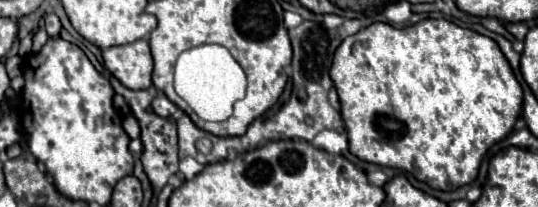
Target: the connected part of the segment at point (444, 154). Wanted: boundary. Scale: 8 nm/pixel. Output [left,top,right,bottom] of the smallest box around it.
[330,19,522,191]

